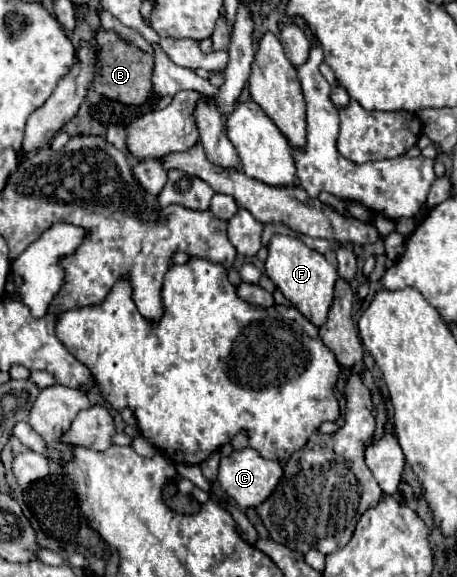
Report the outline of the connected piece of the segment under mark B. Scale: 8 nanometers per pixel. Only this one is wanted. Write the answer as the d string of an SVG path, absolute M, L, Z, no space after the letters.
M98 31L96 41L100 47L100 61L98 61L98 75L94 79L94 91L124 105L144 105L152 95L154 57L150 53L140 51L134 45L124 43L112 31Z

